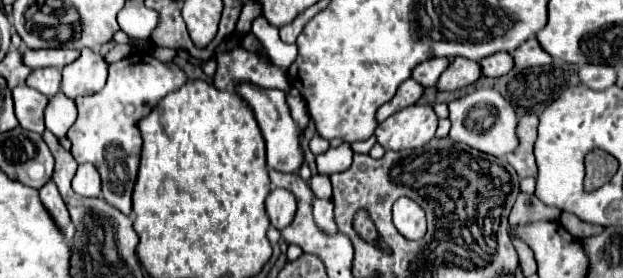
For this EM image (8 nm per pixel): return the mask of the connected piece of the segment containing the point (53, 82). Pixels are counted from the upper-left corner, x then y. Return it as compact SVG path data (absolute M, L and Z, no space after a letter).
M46 67L46 69L34 69L28 79L26 85L32 89L38 89L40 93L54 97L60 91L60 69L56 67Z

